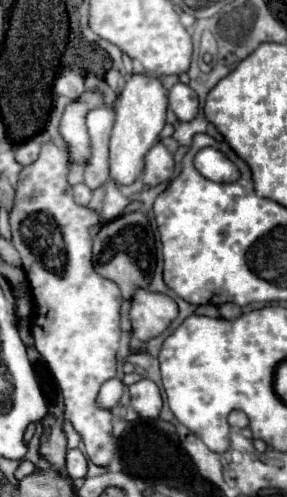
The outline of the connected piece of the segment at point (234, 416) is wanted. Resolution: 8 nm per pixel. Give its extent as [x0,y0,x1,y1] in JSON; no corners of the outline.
[228,410,248,430]

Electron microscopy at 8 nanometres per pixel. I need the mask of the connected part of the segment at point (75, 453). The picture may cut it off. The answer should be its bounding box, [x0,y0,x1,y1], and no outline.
[66,448,88,480]

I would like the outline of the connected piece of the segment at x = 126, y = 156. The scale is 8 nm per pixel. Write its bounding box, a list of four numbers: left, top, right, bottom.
[110,74,168,184]

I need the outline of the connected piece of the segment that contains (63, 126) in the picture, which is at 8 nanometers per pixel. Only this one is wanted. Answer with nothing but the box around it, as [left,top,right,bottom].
[60,92,102,160]

